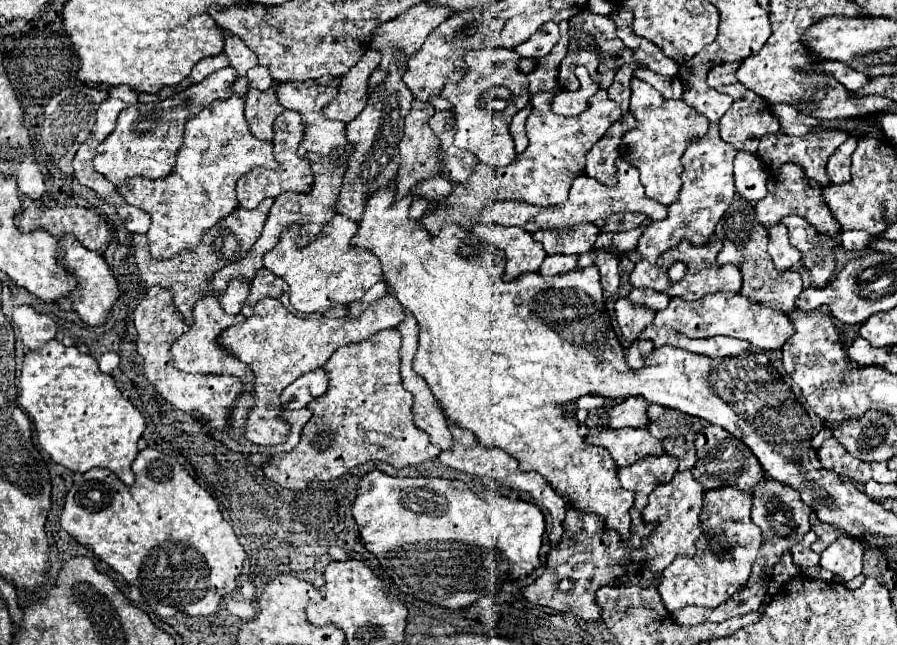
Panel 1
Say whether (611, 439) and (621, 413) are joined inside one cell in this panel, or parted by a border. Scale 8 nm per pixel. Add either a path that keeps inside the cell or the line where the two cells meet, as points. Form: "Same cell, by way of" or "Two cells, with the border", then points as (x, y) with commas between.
Two cells, with the border (588, 430), (619, 430), (620, 428), (627, 427), (647, 428)

